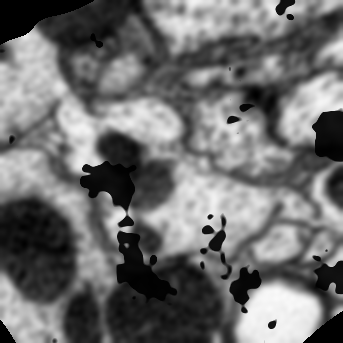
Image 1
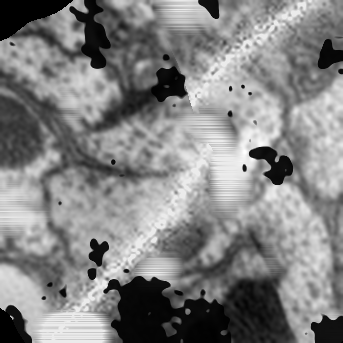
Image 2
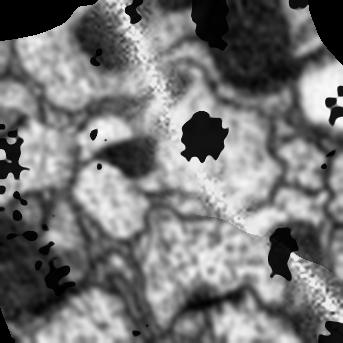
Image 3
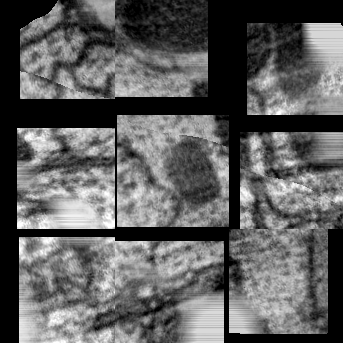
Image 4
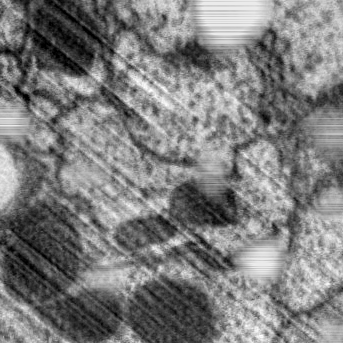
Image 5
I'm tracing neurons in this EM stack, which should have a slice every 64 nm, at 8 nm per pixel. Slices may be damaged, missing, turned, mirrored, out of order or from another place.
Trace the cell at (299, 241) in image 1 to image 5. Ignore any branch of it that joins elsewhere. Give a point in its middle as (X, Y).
(39, 129)

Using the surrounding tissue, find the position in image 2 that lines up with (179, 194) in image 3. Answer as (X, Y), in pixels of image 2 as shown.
(153, 178)

